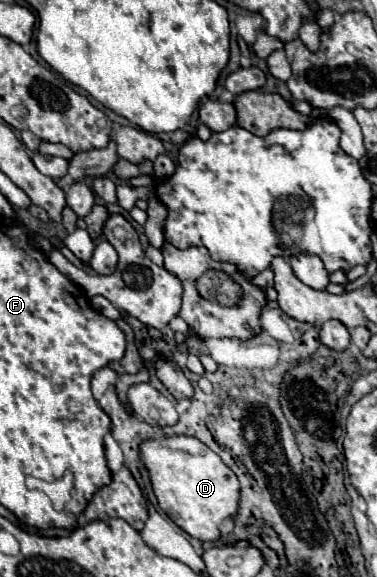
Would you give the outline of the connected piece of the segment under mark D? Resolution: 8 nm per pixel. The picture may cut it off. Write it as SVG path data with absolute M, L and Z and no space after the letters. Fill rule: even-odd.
M193 436L143 440L139 444L139 456L149 472L161 510L189 536L199 540L217 540L219 522L233 516L239 504L239 480L223 460Z

